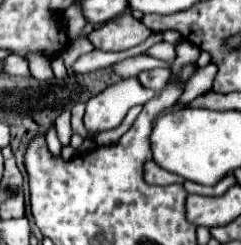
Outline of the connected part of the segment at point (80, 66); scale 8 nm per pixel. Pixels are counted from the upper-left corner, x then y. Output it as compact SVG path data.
M153 32L147 42L131 48L131 50L125 50L125 52L103 52L103 50L93 50L89 54L83 54L77 62L75 62L75 72L79 74L89 74L89 72L95 72L95 70L101 70L101 68L107 68L111 66L113 62L119 62L119 60L125 60L129 56L135 56L135 54L143 54L147 48L151 48L151 44L157 44L161 42L163 36L159 32Z

